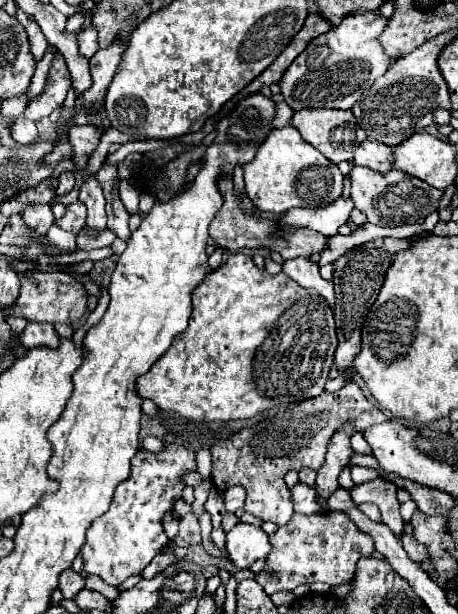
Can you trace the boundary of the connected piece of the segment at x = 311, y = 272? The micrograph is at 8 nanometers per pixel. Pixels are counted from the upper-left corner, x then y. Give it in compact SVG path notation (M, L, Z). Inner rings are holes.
M294 258L294 260L286 260L282 264L282 272L286 272L292 280L296 280L302 288L316 290L334 308L334 304L336 304L334 286L332 286L332 282L328 282L320 276L318 264L314 264L308 258Z

